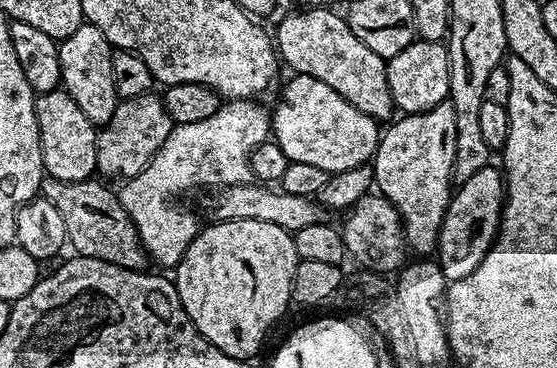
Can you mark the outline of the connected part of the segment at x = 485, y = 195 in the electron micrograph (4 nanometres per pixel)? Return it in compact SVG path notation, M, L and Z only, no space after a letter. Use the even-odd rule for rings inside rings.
M487 164L469 175L452 192L451 201L445 211L445 219L439 228L437 262L448 282L460 281L471 274L485 259L499 232L499 217L503 214L505 177L494 164ZM460 188L460 189L459 189Z

